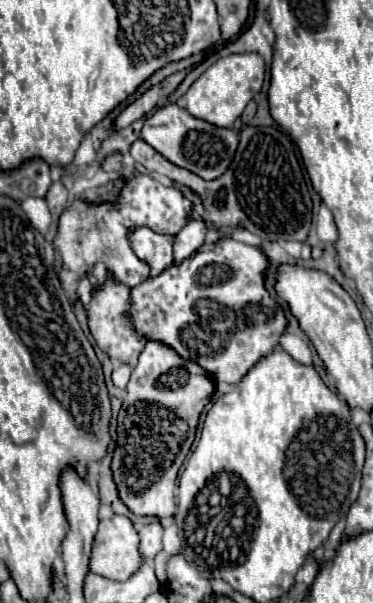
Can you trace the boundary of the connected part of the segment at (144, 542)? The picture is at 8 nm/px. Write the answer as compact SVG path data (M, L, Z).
M158 520L146 524L146 526L142 526L138 530L138 534L140 534L138 550L140 550L140 556L144 560L154 558L162 550L162 532L164 532L164 528L162 528L162 524Z

